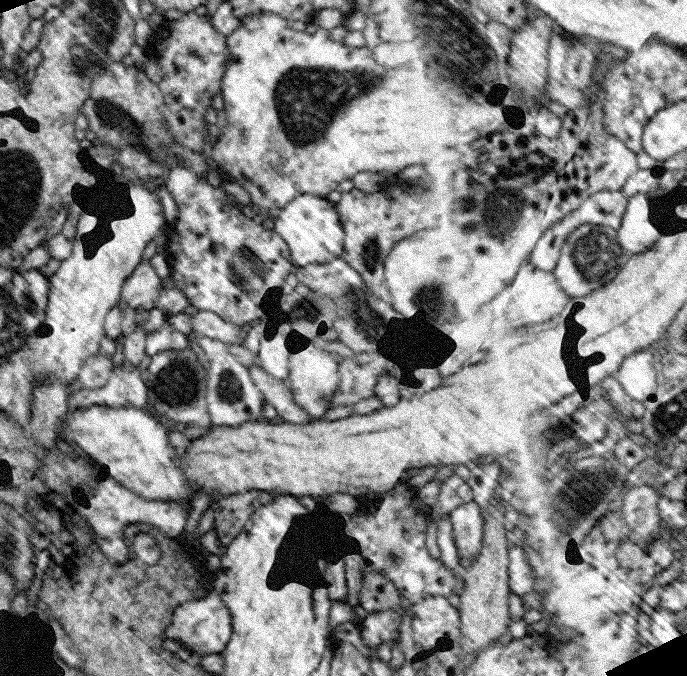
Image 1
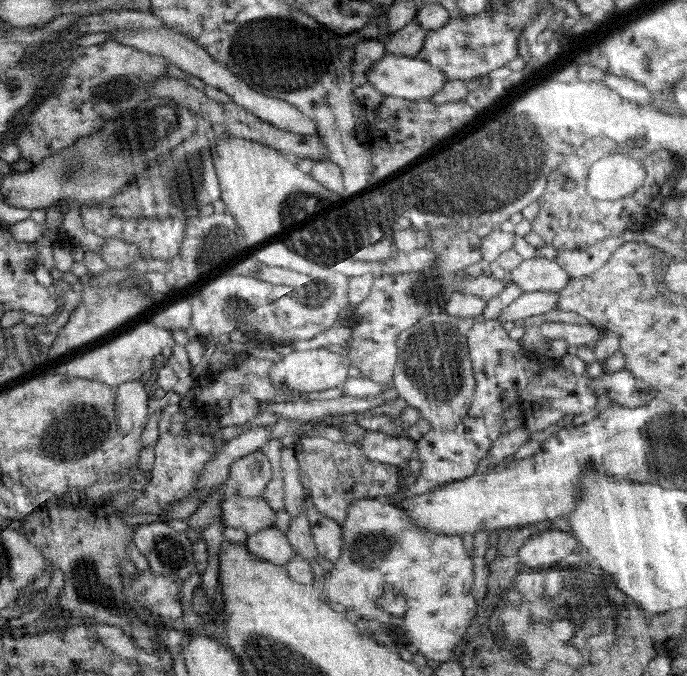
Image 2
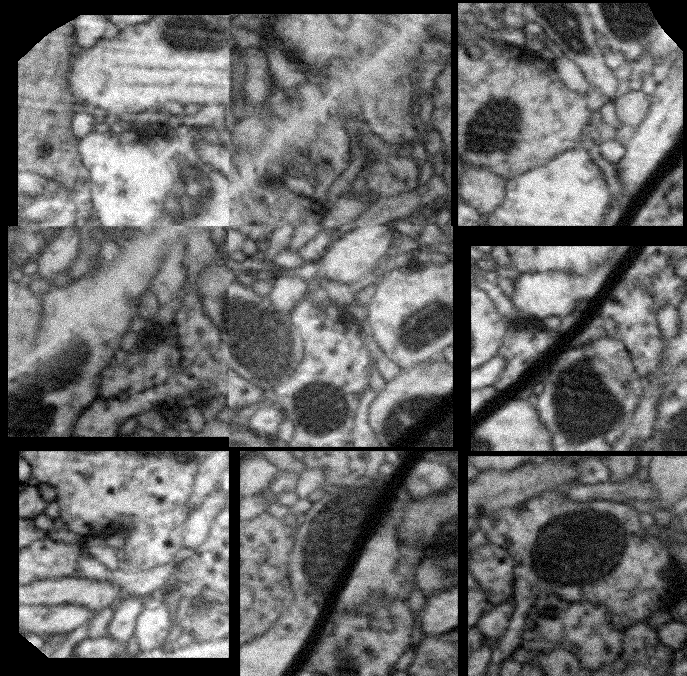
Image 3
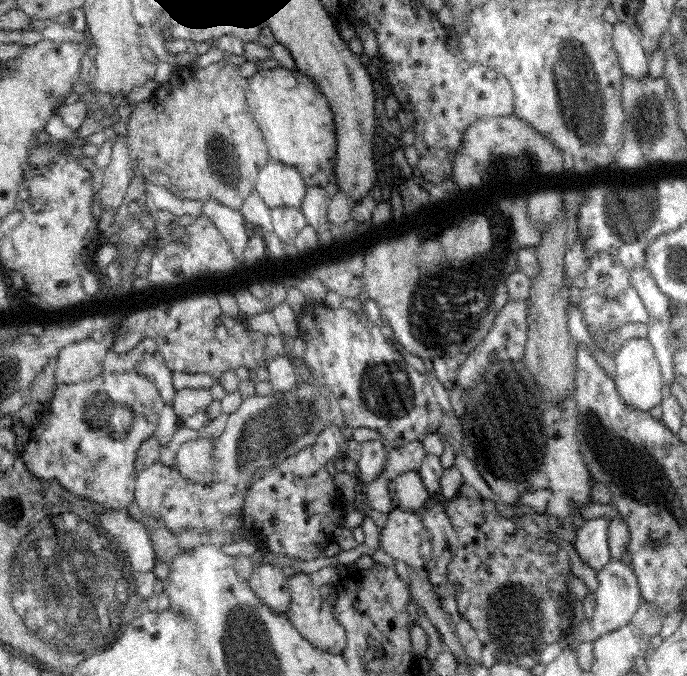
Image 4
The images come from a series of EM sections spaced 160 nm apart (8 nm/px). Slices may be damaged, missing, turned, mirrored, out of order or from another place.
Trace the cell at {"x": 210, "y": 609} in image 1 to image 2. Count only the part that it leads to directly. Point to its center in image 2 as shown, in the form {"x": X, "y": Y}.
{"x": 545, "y": 549}

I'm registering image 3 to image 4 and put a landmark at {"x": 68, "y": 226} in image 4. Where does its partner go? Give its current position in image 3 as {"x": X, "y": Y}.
{"x": 333, "y": 48}

